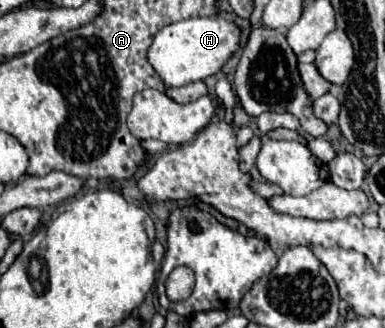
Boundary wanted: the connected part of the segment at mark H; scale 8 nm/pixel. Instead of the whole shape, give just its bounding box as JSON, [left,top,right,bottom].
[148,16,240,88]

